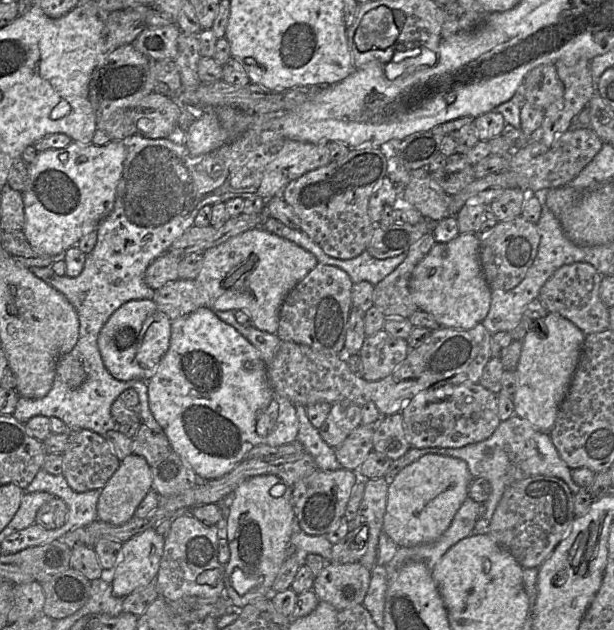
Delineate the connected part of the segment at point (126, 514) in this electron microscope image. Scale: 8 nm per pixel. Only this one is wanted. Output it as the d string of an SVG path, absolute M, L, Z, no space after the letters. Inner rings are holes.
M135 454L127 456L101 490L98 520L113 525L125 524L134 517L152 485L153 476L147 461Z

